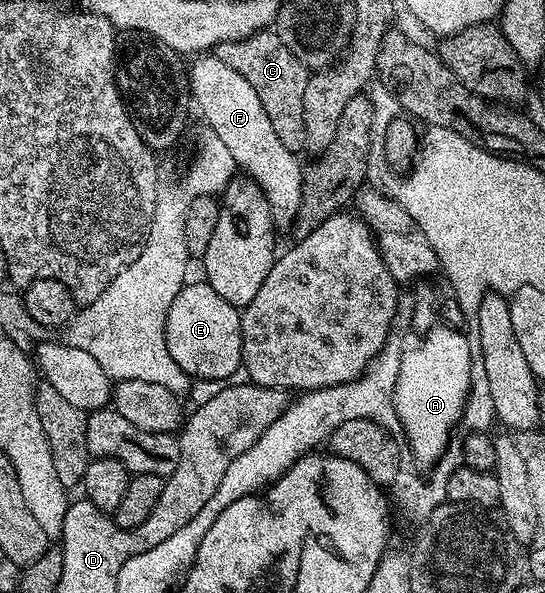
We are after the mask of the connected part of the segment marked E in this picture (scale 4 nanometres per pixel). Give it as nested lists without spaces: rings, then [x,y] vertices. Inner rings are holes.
[[[203,280],[185,283],[166,315],[166,345],[172,359],[192,379],[201,377],[204,381],[223,382],[242,365],[240,355],[241,310],[226,303],[214,287]]]

